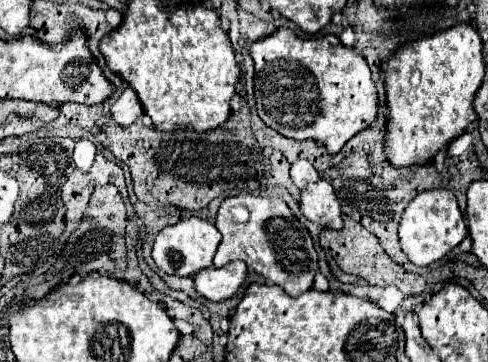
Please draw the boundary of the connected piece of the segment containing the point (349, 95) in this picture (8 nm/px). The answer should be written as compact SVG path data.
M277 28L271 36L265 36L257 42L251 44L251 58L255 62L255 104L257 104L257 114L259 118L273 130L281 132L285 138L293 138L293 140L315 140L325 144L329 154L337 154L347 140L351 140L357 132L361 132L363 128L367 128L375 116L377 116L377 92L375 92L375 84L371 80L371 70L365 62L365 58L361 54L357 54L351 48L345 48L341 44L341 40L337 36L323 36L323 38L299 38L291 28Z

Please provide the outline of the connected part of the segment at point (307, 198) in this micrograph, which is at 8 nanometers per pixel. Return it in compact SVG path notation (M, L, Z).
M319 180L317 184L309 184L301 192L301 212L307 220L321 224L323 228L341 230L341 204L333 192L333 186L327 180Z

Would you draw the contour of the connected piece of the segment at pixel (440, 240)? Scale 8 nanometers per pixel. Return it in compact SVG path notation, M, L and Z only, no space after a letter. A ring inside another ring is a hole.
M425 190L417 194L405 208L399 224L399 244L401 250L415 266L429 266L443 258L467 236L467 226L463 214L457 206L455 194L451 190Z

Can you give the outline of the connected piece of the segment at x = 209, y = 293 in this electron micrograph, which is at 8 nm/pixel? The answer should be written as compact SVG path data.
M231 262L223 268L205 268L195 276L195 288L211 302L223 302L235 296L239 286L247 278L247 266L243 262Z

